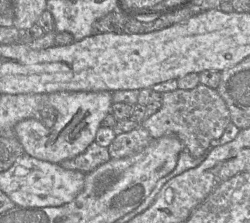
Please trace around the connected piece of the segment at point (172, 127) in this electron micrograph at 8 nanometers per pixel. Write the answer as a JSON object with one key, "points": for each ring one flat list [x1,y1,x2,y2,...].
{"points":[[199,84,191,90,177,88,174,91,162,94,161,108,152,116,143,120,140,125,145,128,152,139,171,135,177,137,193,157,201,157,211,150,211,142,219,138,231,122,231,116,227,104,216,89]]}

